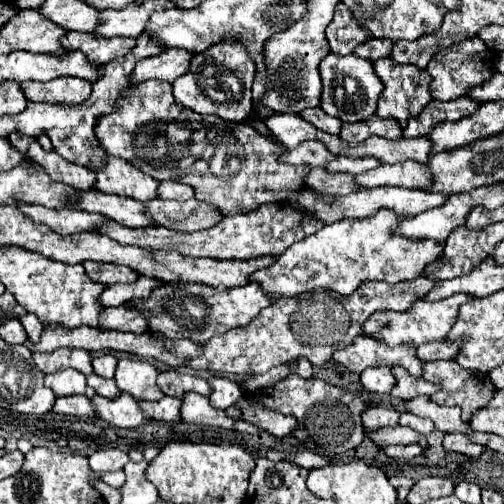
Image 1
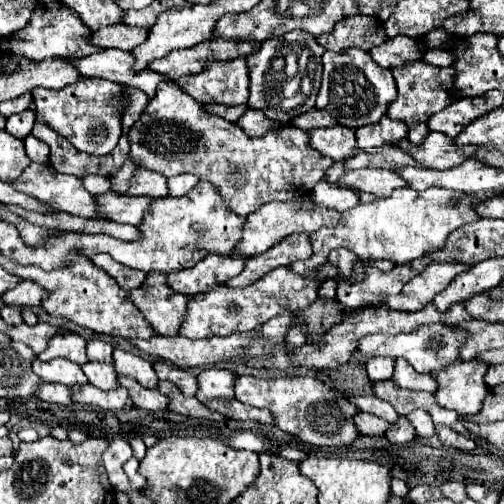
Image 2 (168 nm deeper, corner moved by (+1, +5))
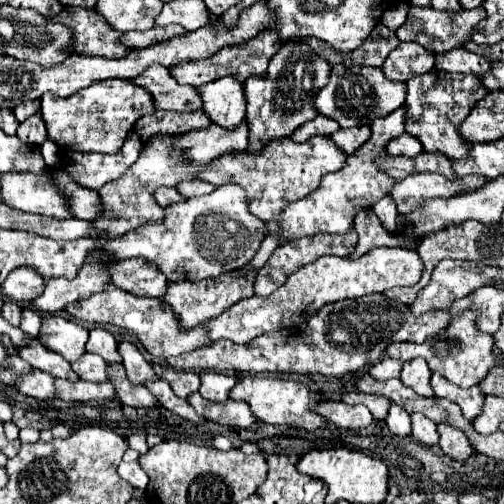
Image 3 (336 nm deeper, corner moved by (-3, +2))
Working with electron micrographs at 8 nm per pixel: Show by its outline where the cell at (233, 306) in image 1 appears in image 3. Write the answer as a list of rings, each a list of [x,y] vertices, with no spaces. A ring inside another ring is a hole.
[[[370,249],[358,259],[346,259],[336,255],[324,255],[316,263],[306,265],[292,273],[288,281],[268,297],[250,297],[234,303],[222,315],[210,319],[208,337],[212,341],[230,339],[234,343],[248,343],[264,333],[296,327],[316,311],[334,301],[358,299],[368,293],[384,293],[392,287],[416,285],[422,277],[422,261],[414,249]]]

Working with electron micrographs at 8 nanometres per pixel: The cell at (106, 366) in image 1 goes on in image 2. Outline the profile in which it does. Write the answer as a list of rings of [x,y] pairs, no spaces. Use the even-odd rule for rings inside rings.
[[[90,340],[88,342],[88,360],[112,364],[112,346],[102,340]]]

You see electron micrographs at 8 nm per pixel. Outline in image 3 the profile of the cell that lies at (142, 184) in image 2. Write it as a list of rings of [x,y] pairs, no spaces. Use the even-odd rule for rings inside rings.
[[[160,187],[160,189],[156,191],[156,201],[158,201],[162,207],[168,207],[168,205],[186,201],[186,197],[182,197],[174,187]]]

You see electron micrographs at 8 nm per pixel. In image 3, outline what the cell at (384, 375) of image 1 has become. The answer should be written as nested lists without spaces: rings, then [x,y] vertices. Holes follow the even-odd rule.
[[[382,357],[376,365],[370,367],[370,375],[378,381],[400,377],[400,371],[402,371],[402,363],[396,359],[390,359],[390,357]]]

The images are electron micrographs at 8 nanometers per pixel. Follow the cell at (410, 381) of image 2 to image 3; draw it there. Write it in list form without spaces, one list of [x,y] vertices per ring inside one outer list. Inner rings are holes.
[[[412,359],[412,361],[406,361],[404,367],[402,367],[402,383],[412,387],[418,395],[424,395],[424,397],[434,397],[432,393],[432,387],[430,387],[430,369],[428,369],[428,363],[424,359]]]

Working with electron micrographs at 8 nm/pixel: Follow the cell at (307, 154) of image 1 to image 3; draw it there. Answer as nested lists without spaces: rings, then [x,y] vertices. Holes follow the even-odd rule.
[[[360,125],[356,129],[340,129],[340,133],[334,133],[332,139],[344,153],[352,155],[364,141],[368,141],[368,133],[372,133],[370,127]]]

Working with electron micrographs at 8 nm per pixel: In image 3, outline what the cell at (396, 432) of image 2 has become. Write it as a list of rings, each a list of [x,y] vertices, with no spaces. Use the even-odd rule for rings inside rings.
[[[400,405],[390,407],[390,413],[386,417],[386,425],[392,431],[392,435],[400,435],[400,437],[410,435],[410,415]]]

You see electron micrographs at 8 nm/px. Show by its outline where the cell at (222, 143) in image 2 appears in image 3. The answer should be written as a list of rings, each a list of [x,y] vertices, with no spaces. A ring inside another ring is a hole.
[[[284,137],[284,139],[276,139],[268,143],[262,155],[252,155],[246,151],[226,153],[214,159],[198,175],[198,179],[208,181],[216,187],[222,183],[240,185],[250,199],[250,205],[248,205],[250,213],[262,221],[270,221],[272,217],[276,217],[276,213],[280,213],[280,209],[284,209],[284,205],[290,205],[314,193],[322,177],[326,173],[340,171],[346,159],[348,155],[340,153],[340,149],[336,149],[336,143],[330,137],[312,137],[306,143],[294,143],[292,139]]]

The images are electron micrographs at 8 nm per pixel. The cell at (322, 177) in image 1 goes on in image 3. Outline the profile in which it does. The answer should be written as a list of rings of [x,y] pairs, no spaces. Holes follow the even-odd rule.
[[[412,173],[394,185],[390,189],[390,195],[398,205],[398,213],[412,213],[416,205],[424,205],[424,199],[456,197],[456,193],[464,193],[464,189],[472,193],[480,189],[486,181],[488,179],[482,175],[468,175],[464,179],[450,181],[436,173]]]

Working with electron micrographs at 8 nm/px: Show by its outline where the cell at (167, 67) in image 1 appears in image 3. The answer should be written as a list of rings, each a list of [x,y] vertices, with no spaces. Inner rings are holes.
[[[266,29],[262,31],[260,35],[256,35],[254,39],[242,43],[242,45],[234,45],[230,49],[222,49],[218,51],[216,55],[204,59],[204,61],[188,61],[188,63],[180,63],[176,67],[170,69],[172,77],[180,83],[180,85],[192,85],[192,87],[200,87],[204,83],[210,83],[210,81],[216,81],[220,77],[226,77],[226,75],[232,75],[236,77],[240,83],[244,83],[248,77],[254,77],[254,75],[260,75],[260,73],[266,73],[268,69],[268,61],[272,59],[272,55],[276,55],[280,51],[280,37],[276,37],[276,31],[274,29]]]

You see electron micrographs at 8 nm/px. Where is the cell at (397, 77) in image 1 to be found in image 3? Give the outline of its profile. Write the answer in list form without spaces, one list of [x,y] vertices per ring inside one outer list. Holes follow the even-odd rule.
[[[430,71],[412,77],[406,85],[408,85],[406,133],[414,135],[422,143],[424,151],[440,151],[450,159],[468,157],[468,145],[472,143],[468,143],[458,133],[458,125],[468,117],[472,107],[488,93],[480,85],[480,77],[448,71]]]

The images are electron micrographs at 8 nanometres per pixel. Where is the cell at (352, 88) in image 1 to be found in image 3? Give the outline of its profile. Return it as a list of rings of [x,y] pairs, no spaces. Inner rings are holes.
[[[334,65],[330,73],[328,85],[316,95],[316,109],[320,115],[332,117],[334,121],[340,123],[342,129],[346,127],[358,127],[358,125],[370,125],[378,117],[386,117],[394,109],[404,105],[406,97],[406,85],[388,81],[378,67],[344,67],[344,65]]]

